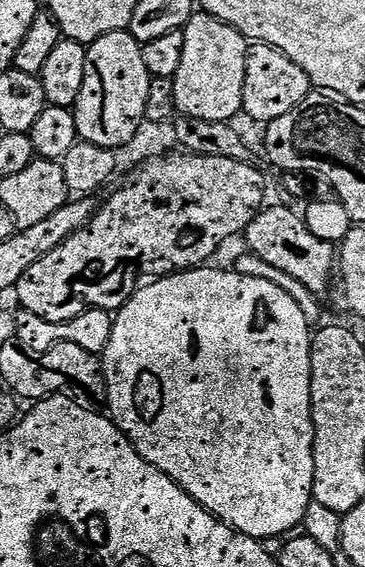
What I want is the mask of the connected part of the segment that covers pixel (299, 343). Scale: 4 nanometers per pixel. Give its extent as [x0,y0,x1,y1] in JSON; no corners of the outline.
[101,265,315,541]

